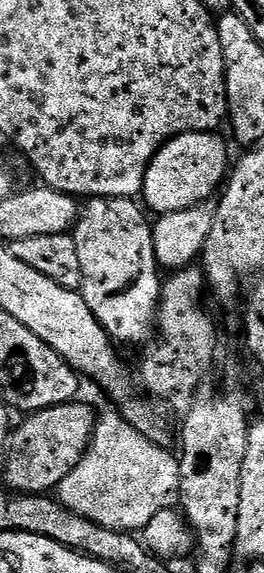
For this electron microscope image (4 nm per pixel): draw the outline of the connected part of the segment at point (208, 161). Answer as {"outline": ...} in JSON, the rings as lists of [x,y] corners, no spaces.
{"outline":[[[216,132],[179,134],[161,146],[148,165],[142,191],[143,201],[146,206],[148,201],[147,209],[153,215],[161,216],[188,209],[211,199],[221,189],[230,170],[230,158],[228,162],[228,150],[218,135]]]}

